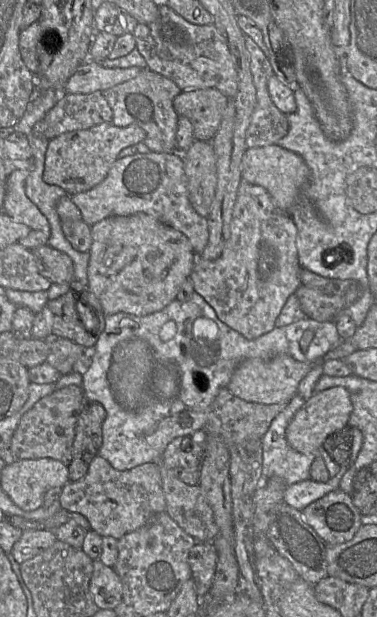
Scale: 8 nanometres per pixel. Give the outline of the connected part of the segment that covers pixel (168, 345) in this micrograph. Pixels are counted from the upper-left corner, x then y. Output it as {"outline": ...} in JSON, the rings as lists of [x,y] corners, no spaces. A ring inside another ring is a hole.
{"outline":[[[196,292],[186,302],[175,299],[164,309],[146,316],[126,313],[107,315],[105,328],[95,347],[87,350],[90,352],[90,364],[82,372],[82,388],[87,403],[100,403],[107,412],[103,423],[103,444],[98,454],[120,471],[144,463],[160,462],[167,445],[175,438],[204,433],[214,399],[220,389],[227,388],[240,363],[256,358],[269,360],[281,354],[289,355],[298,362],[315,362],[340,341],[334,321],[319,322],[306,317],[248,340],[220,321],[214,309]],[[306,330],[312,330],[315,335],[307,349],[301,350],[299,342]]]}

